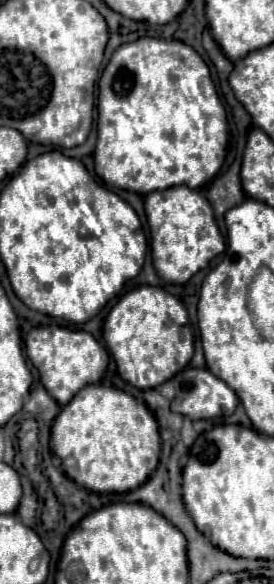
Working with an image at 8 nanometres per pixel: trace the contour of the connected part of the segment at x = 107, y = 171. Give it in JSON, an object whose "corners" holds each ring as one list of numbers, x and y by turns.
{"corners":[[138,38,136,42,130,44,122,44,110,58,108,66,104,68,100,82,98,82,98,142,96,142,96,150,94,150,94,168,96,174,110,186,122,188,122,190,132,190,138,194,148,194,154,190,164,190,170,186,188,186,188,188,200,188,204,186,210,178,214,178,214,174,220,170,222,162,224,162,224,154,226,154,226,140,228,140,228,132,226,132,228,124,226,124,226,112,224,106,218,100,214,82,210,78,210,70,204,64,204,60,200,58,200,54,190,48,188,44,180,42,180,40,162,40,162,38]]}

